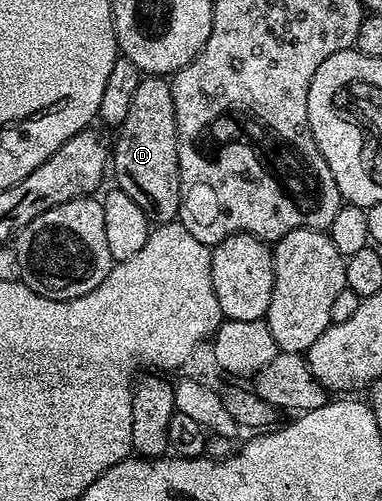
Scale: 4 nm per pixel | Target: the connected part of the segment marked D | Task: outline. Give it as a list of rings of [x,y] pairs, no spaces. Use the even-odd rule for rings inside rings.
[[[143,75],[140,86],[136,86],[136,94],[132,94],[132,102],[128,106],[128,118],[124,118],[119,132],[122,133],[119,134],[118,141],[113,141],[112,144],[112,172],[118,175],[117,187],[130,195],[136,206],[140,206],[147,218],[155,225],[177,221],[180,206],[180,166],[176,110],[172,102],[169,79]]]

